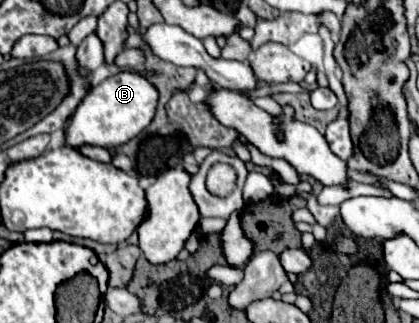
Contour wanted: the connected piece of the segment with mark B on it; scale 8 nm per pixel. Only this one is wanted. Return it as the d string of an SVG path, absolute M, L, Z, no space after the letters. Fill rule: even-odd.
M127 70L117 72L95 86L91 92L87 92L87 96L79 102L77 110L73 112L71 124L65 128L65 142L73 148L79 148L83 144L103 148L125 144L153 120L157 96L157 88L145 76Z

